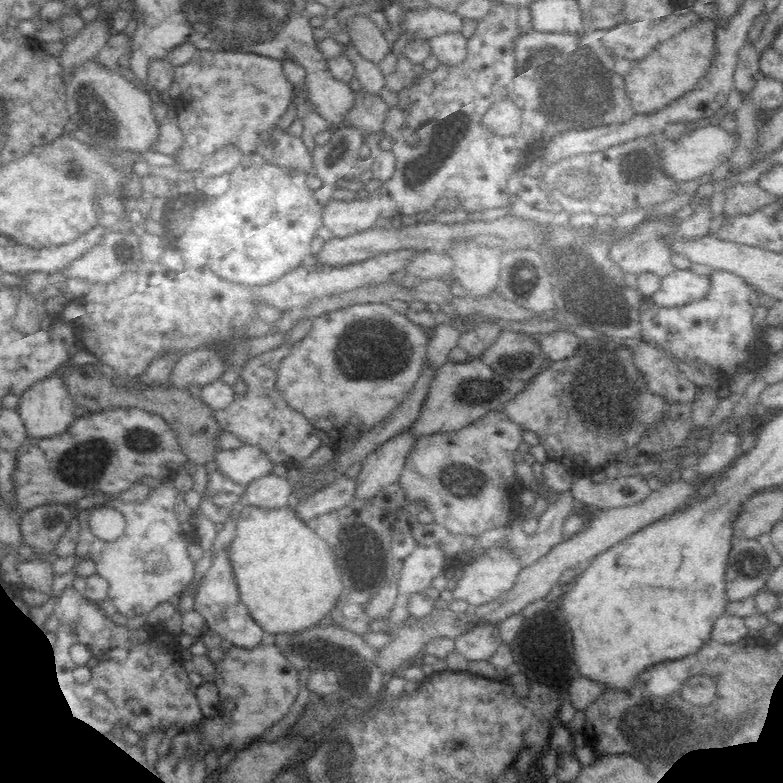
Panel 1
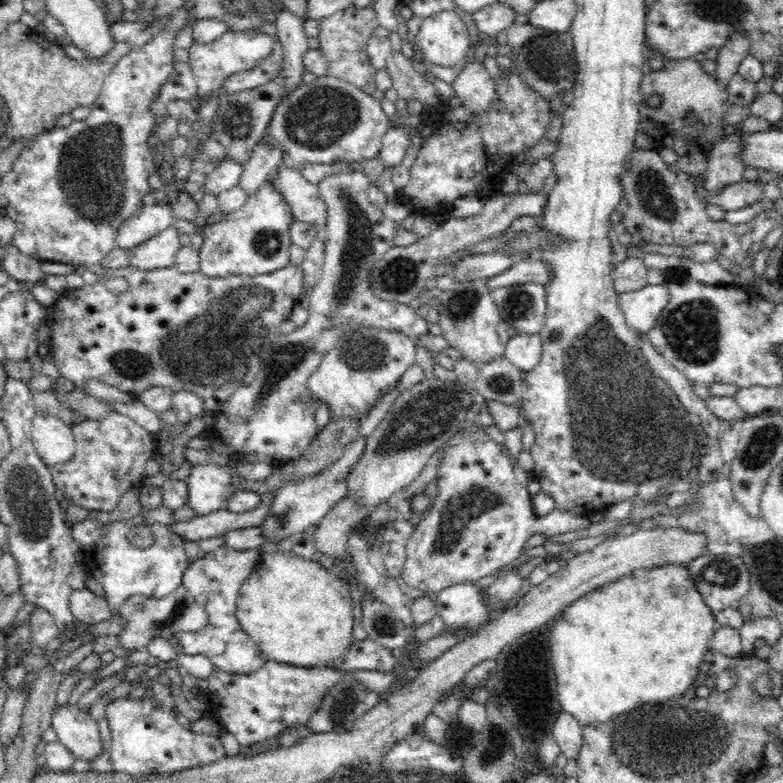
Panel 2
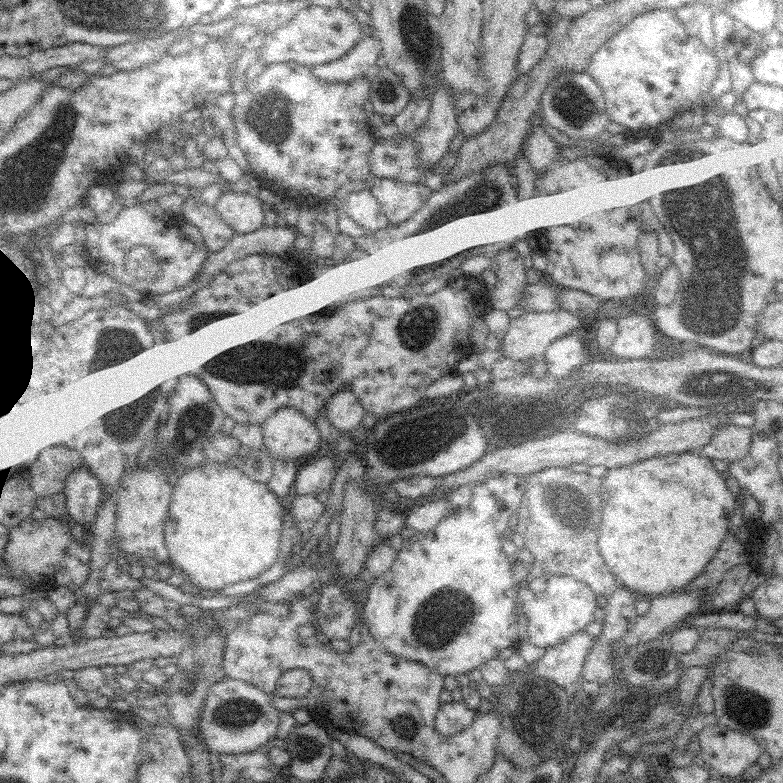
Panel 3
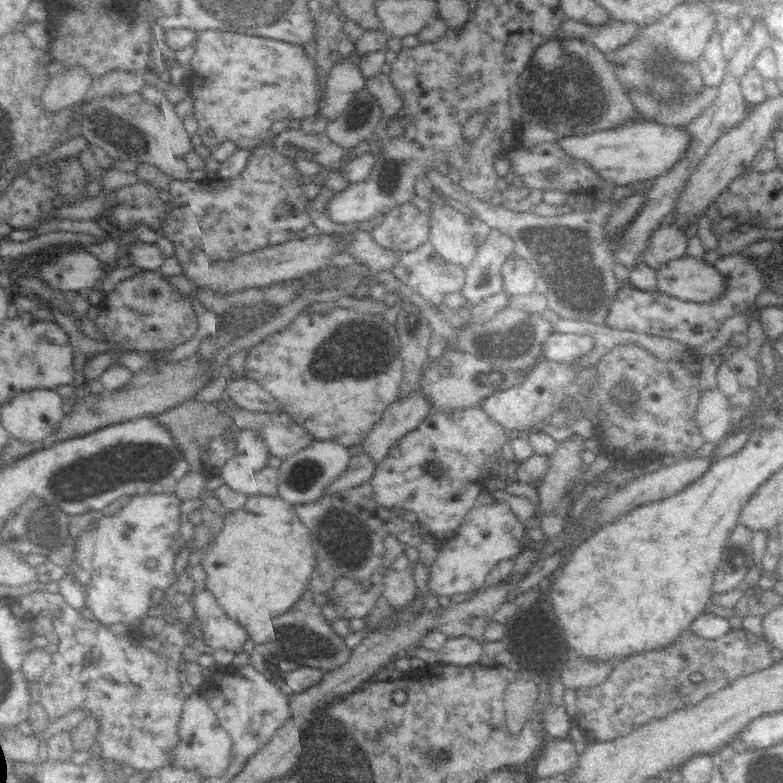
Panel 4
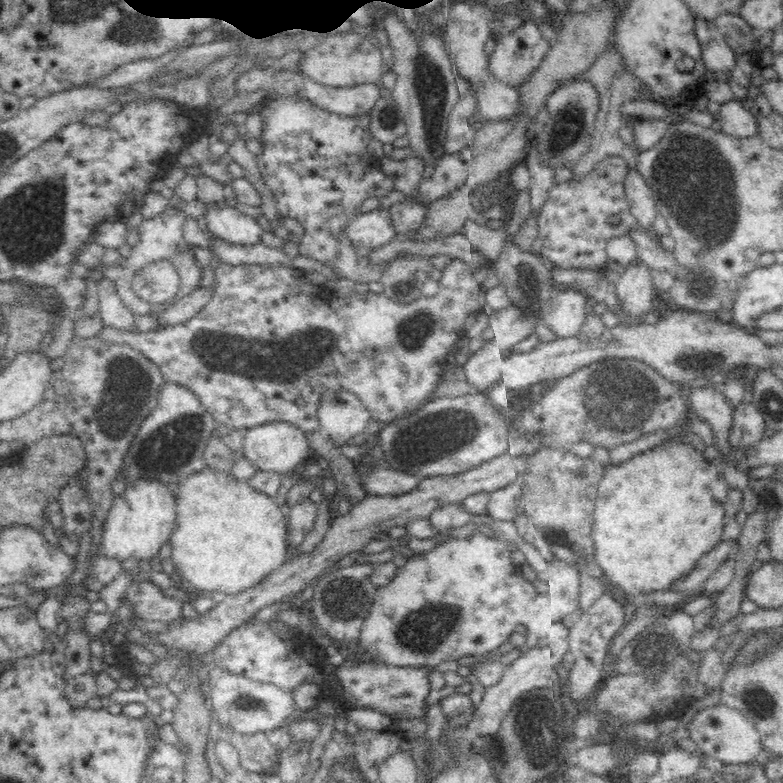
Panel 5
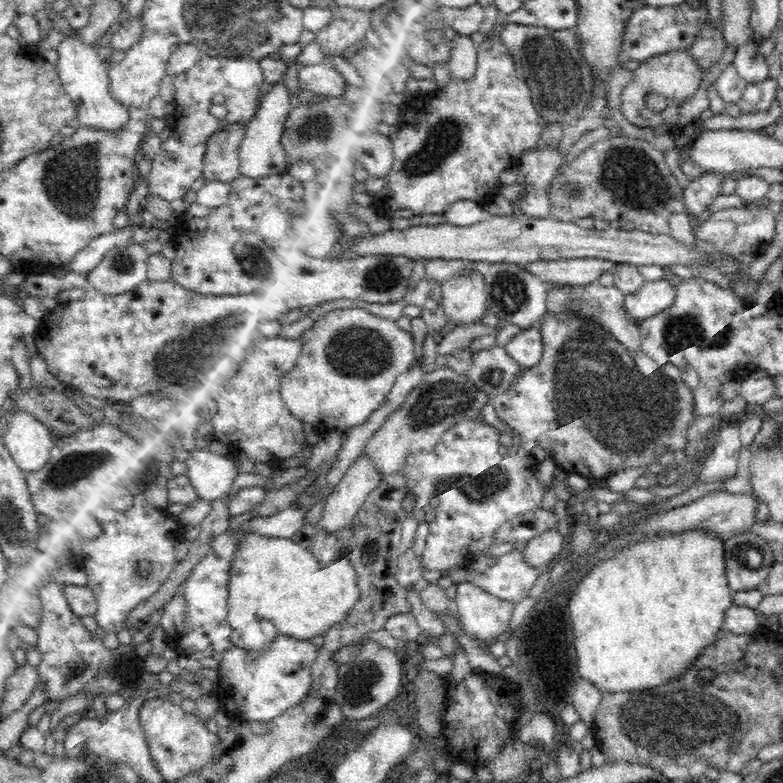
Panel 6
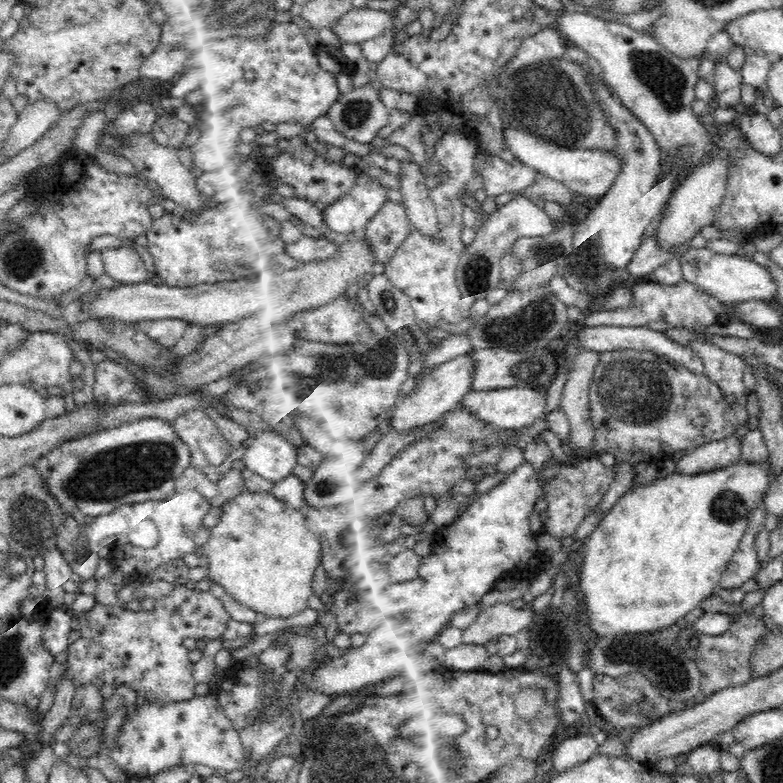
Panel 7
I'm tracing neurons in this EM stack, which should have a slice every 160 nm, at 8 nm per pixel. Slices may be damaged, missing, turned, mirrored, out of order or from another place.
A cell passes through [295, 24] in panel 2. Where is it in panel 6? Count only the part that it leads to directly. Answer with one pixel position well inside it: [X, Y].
[261, 156]

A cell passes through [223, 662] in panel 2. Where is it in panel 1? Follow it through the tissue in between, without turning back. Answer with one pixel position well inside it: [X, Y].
[217, 598]

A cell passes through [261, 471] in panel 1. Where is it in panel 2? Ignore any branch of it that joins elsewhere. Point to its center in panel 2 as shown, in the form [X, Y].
[210, 486]

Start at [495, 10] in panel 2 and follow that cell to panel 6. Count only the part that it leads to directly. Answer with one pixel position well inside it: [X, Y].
[467, 21]

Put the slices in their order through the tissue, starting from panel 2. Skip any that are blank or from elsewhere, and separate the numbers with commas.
2, 6, 1, 4, 7, 5, 3

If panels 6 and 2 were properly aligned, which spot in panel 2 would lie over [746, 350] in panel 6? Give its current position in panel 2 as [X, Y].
[729, 366]

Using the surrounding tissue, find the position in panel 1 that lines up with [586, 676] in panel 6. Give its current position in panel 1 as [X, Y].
[580, 687]

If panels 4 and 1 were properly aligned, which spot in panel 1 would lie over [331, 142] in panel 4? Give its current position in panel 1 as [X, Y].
[322, 158]

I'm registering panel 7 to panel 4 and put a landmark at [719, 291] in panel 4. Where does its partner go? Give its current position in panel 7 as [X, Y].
[731, 284]

